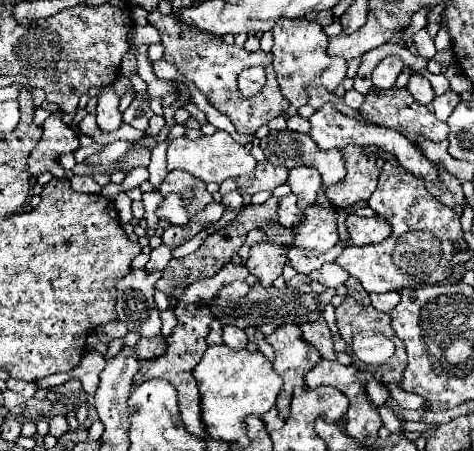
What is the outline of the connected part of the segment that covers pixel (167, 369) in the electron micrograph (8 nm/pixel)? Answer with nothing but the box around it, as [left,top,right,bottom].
[133,302,213,434]

